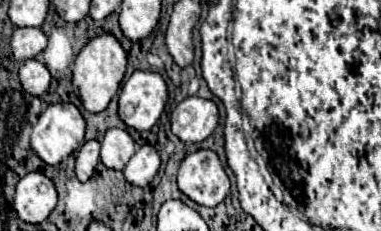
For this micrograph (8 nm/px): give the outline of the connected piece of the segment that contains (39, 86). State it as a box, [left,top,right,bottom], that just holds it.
[18,59,50,95]

